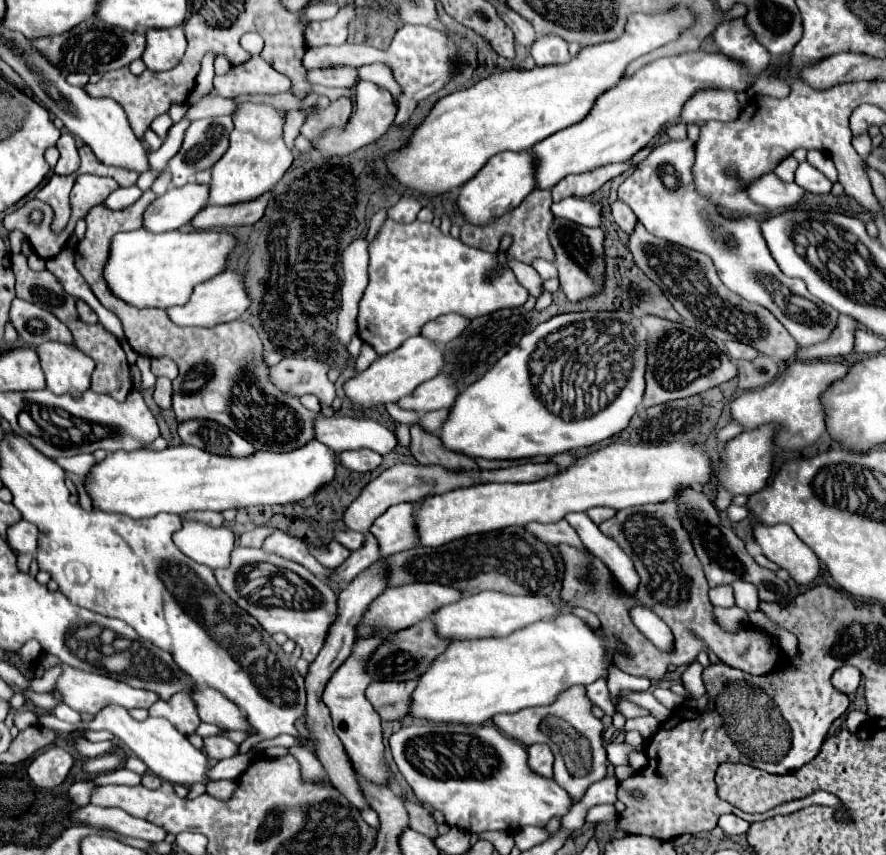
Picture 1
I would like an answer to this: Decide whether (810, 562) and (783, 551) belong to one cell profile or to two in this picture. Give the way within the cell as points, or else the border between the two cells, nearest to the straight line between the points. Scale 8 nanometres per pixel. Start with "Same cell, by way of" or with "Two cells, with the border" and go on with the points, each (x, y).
Same cell, by way of (796, 555)

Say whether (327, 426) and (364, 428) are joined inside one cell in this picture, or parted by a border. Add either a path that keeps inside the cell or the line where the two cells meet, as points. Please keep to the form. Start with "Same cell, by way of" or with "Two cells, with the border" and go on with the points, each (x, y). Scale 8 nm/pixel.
Same cell, by way of (346, 423)

